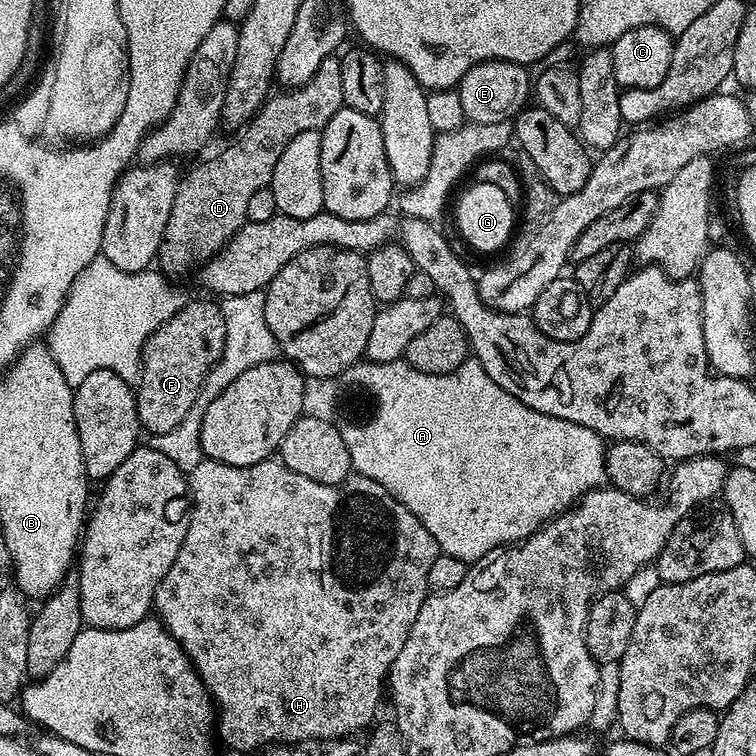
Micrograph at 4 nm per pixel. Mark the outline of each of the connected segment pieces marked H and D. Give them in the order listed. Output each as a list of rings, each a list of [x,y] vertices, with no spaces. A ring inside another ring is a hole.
[[[205,458],[198,462],[198,466],[194,466],[192,472],[187,473],[186,479],[191,500],[186,538],[182,538],[182,550],[178,550],[178,558],[174,558],[174,566],[170,566],[170,570],[166,570],[166,578],[162,578],[162,582],[158,582],[154,612],[163,622],[165,630],[178,641],[182,650],[192,659],[192,665],[195,666],[204,685],[208,687],[208,694],[212,697],[214,705],[214,720],[218,725],[219,739],[221,736],[230,747],[237,748],[240,752],[252,752],[255,748],[260,750],[265,746],[305,744],[307,740],[343,740],[355,737],[357,735],[355,732],[362,731],[361,733],[363,733],[377,719],[377,717],[375,718],[376,711],[380,708],[380,695],[385,695],[386,692],[388,672],[392,669],[394,658],[398,658],[398,650],[402,650],[402,646],[406,646],[410,626],[414,626],[414,618],[418,618],[418,610],[422,610],[424,599],[430,594],[428,590],[430,566],[434,563],[434,558],[438,558],[442,554],[440,547],[434,542],[430,530],[426,530],[426,526],[422,526],[422,522],[418,522],[418,518],[414,518],[414,514],[410,514],[410,510],[406,510],[406,506],[402,506],[402,502],[395,500],[378,482],[359,474],[353,475],[342,484],[323,484],[314,482],[314,478],[306,478],[306,474],[294,474],[294,470],[290,470],[276,458],[263,460],[254,466],[226,466],[217,460]]]
[[[339,55],[328,56],[326,62],[318,66],[318,74],[314,74],[314,78],[310,78],[310,82],[306,82],[301,88],[280,90],[280,93],[277,91],[269,95],[260,111],[244,125],[237,135],[241,136],[229,148],[224,148],[217,156],[202,161],[193,172],[183,173],[174,198],[174,210],[170,210],[170,222],[166,222],[166,234],[162,238],[158,257],[159,271],[169,278],[184,276],[191,268],[192,271],[199,269],[201,264],[222,251],[233,234],[247,221],[246,205],[250,203],[250,194],[271,185],[274,166],[278,166],[278,158],[282,158],[282,150],[286,150],[290,138],[298,138],[298,134],[306,130],[320,132],[330,122],[330,118],[334,118],[334,114],[338,114],[338,110],[345,107],[340,61]]]

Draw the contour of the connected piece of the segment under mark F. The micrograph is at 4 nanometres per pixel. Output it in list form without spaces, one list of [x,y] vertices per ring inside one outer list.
[[[212,298],[204,299],[208,300],[189,299],[188,304],[182,306],[182,310],[178,310],[178,314],[170,318],[170,322],[158,326],[158,330],[154,330],[154,334],[150,334],[144,344],[140,355],[140,381],[134,386],[134,391],[140,426],[149,437],[174,430],[174,426],[178,426],[178,422],[182,422],[186,414],[190,414],[190,406],[194,406],[206,382],[206,374],[216,365],[224,349],[226,322],[222,318],[220,304]]]

